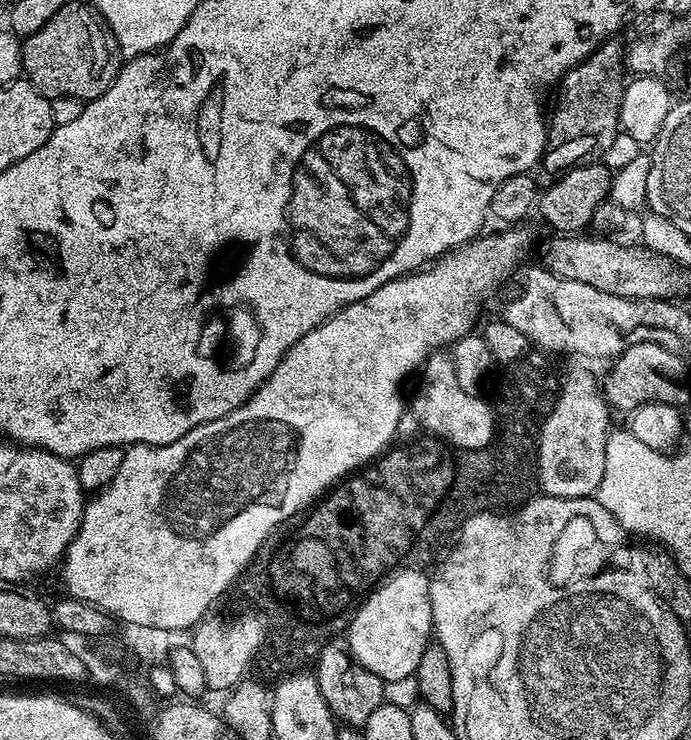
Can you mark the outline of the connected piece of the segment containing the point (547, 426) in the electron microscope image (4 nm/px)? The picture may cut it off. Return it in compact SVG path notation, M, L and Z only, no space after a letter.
M580 368L572 372L564 381L559 381L556 403L551 405L549 414L540 424L538 437L538 484L545 496L578 499L592 496L602 482L602 474L606 470L606 454L608 453L608 412L610 405L604 399L601 381L586 369Z

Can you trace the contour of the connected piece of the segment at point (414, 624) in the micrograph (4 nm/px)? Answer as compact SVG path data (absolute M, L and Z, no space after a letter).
M418 568L393 571L364 597L346 629L346 643L352 657L382 681L415 676L422 650L433 639L430 580Z

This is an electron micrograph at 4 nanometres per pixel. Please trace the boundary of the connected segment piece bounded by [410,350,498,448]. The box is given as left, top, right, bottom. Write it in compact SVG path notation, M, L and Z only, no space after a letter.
M437 350L433 352L424 361L419 376L420 385L416 388L416 397L410 400L410 411L416 415L421 429L425 433L447 442L453 448L484 448L492 441L492 437L498 431L498 423L496 424L495 418L492 417L492 408L484 401L483 395L466 394L466 390L462 390L458 378L454 378L454 362L447 351Z

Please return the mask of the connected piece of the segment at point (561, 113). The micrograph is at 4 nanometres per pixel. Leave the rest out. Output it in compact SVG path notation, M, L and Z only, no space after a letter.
M609 38L600 44L578 66L574 66L559 81L560 97L556 100L556 110L551 111L548 126L548 145L544 148L542 168L549 172L549 177L559 178L572 168L582 164L596 162L603 157L610 144L622 129L620 125L620 107L626 85L626 44L620 38Z

